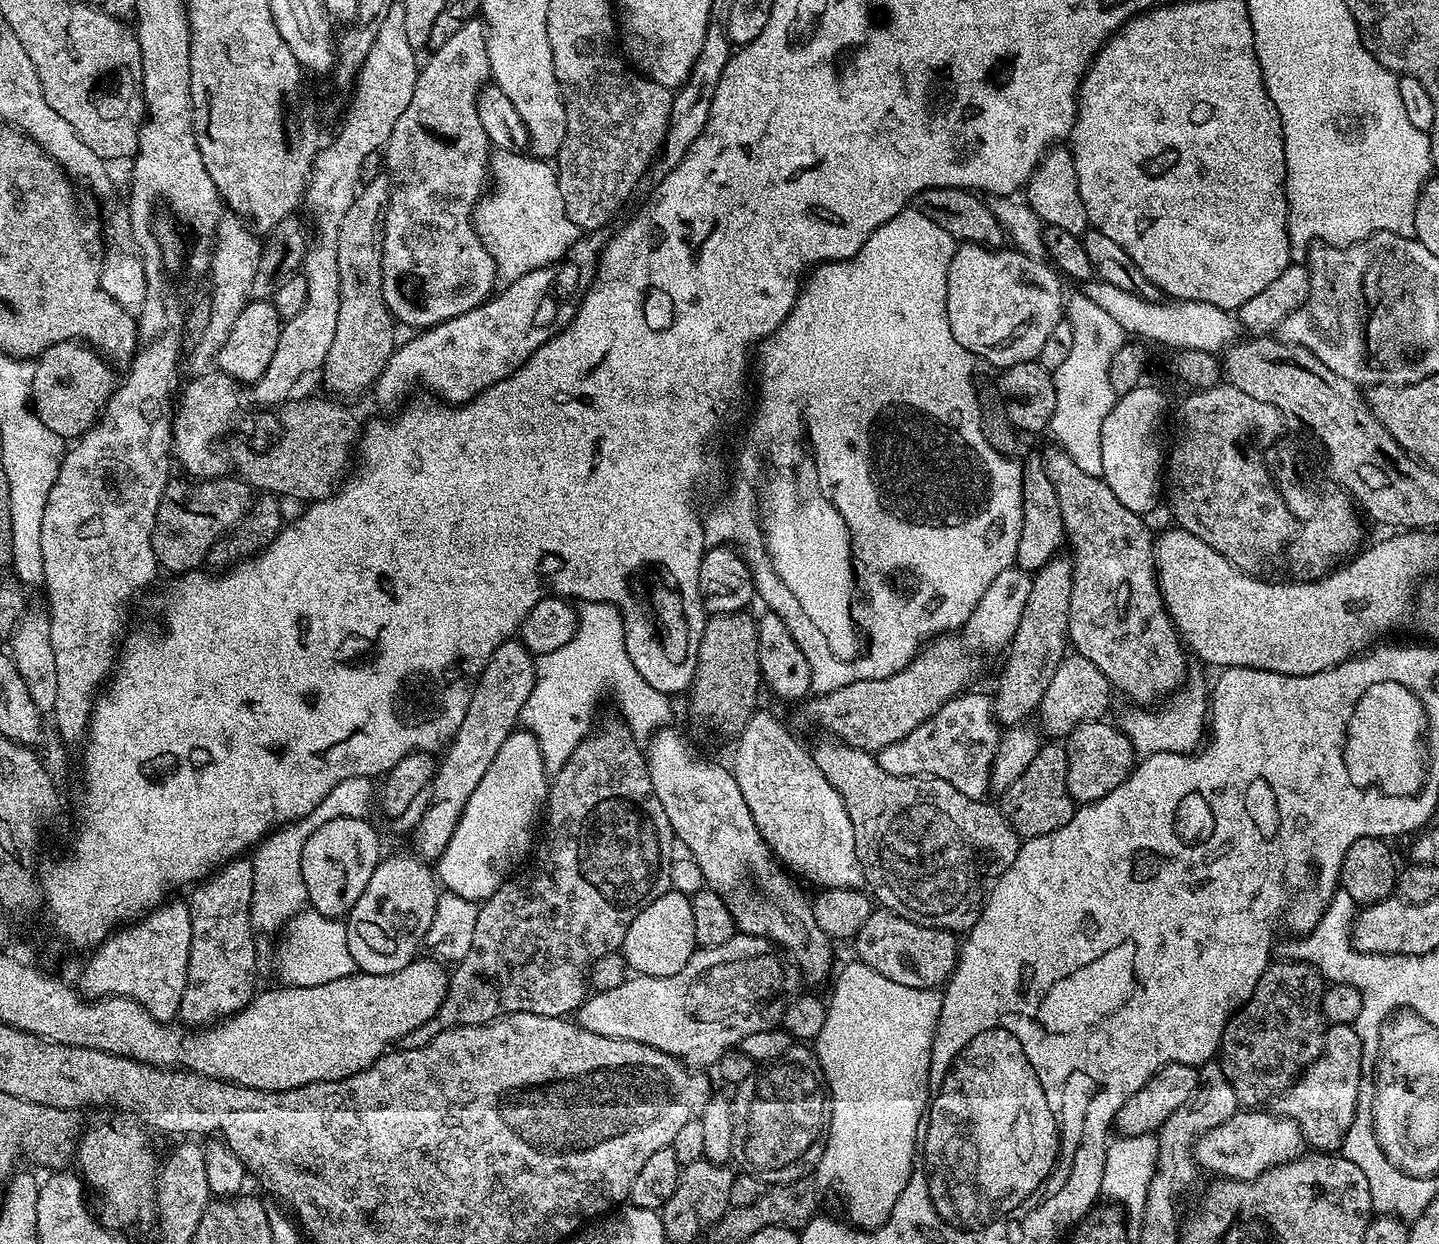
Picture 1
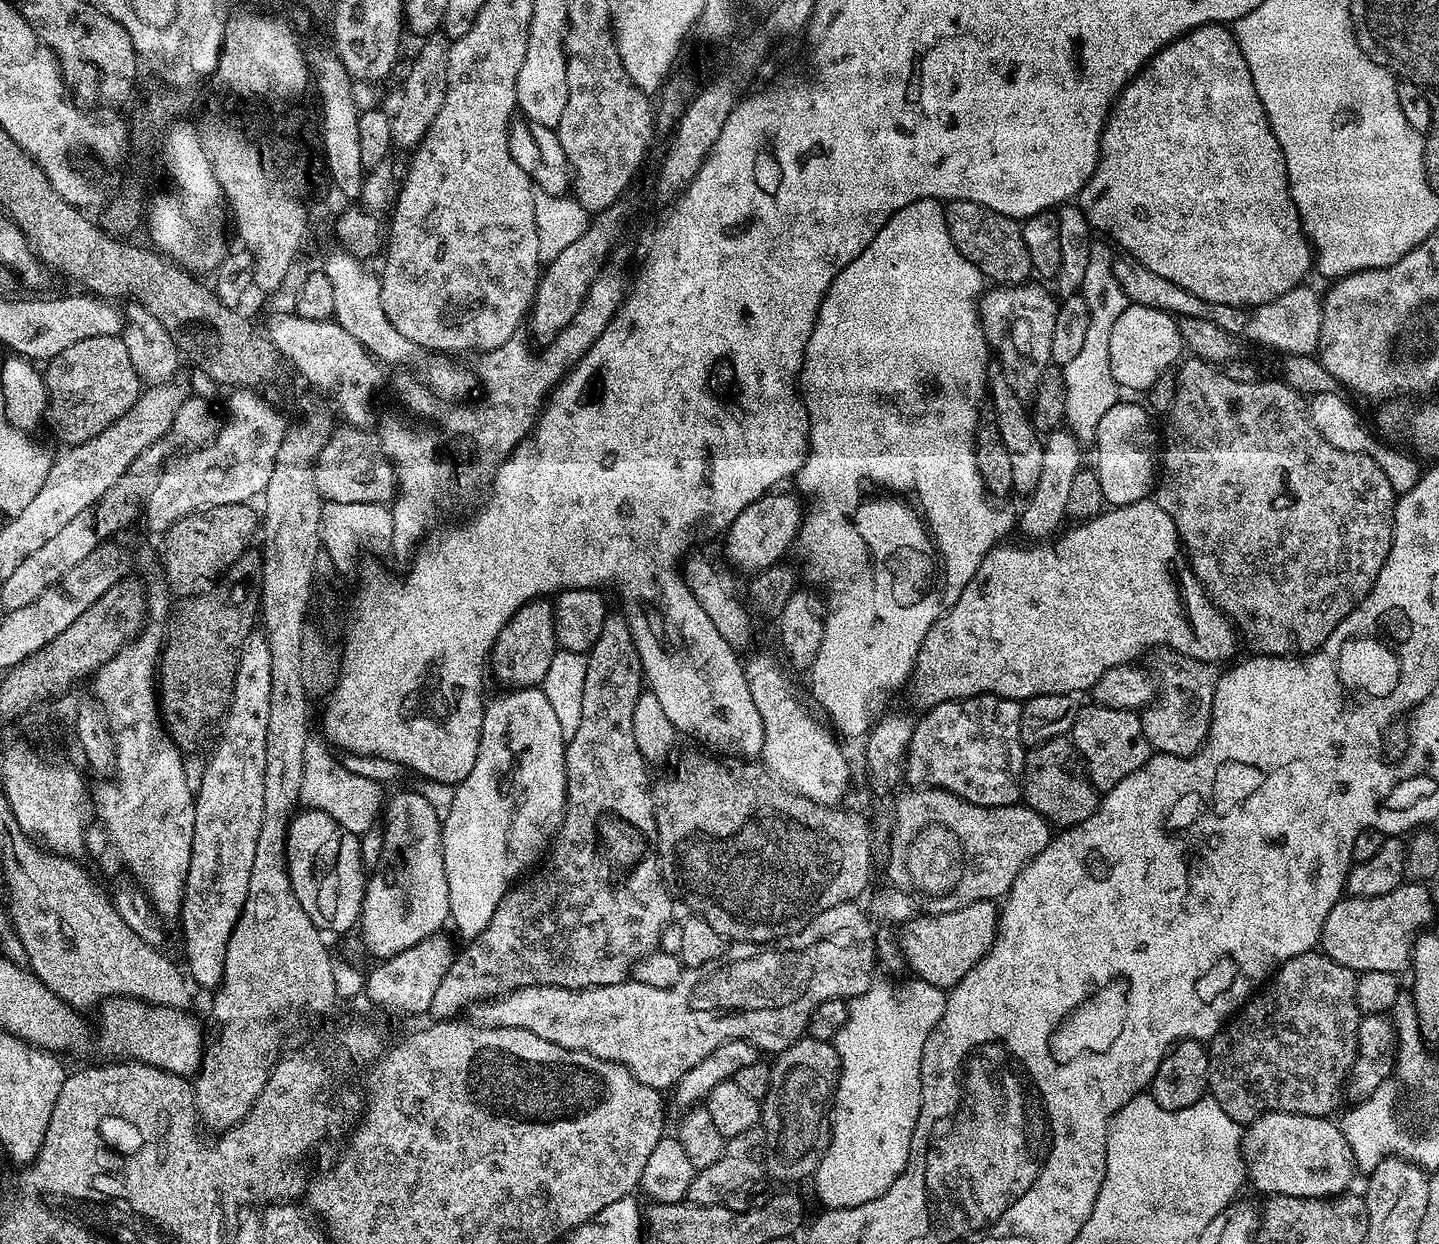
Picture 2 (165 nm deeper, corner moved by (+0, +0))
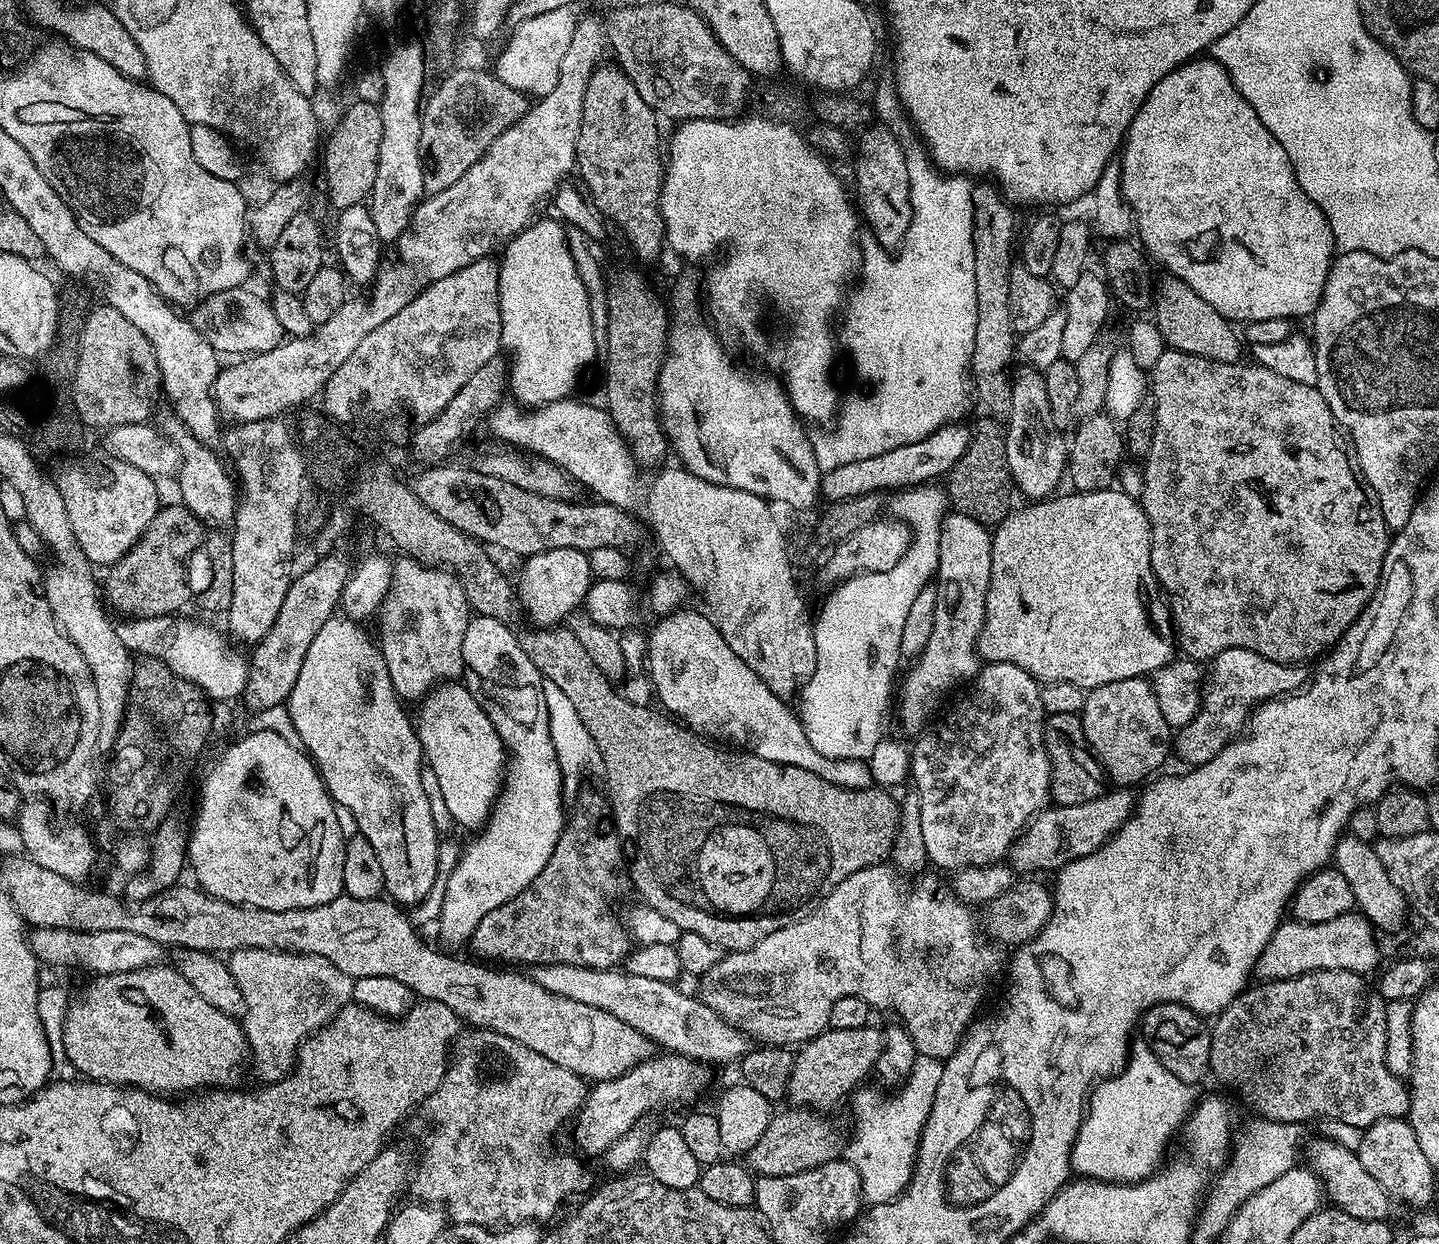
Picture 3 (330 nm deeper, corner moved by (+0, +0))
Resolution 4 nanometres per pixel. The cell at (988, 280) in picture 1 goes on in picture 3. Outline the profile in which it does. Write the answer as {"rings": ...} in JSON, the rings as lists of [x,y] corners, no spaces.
{"rings":[[[1021,367],[1012,381],[1012,411],[1007,413],[1004,441],[1006,460],[1012,475],[1015,491],[1032,502],[1047,500],[1066,476],[1068,444],[1065,433],[1054,426],[1054,414],[1050,414],[1050,397],[1046,395],[1043,371]]]}

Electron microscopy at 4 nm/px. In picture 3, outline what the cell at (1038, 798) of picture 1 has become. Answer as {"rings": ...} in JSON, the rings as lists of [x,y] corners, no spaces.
{"rings":[[[1056,714],[1044,721],[1044,745],[1048,748],[1050,762],[1051,799],[1059,806],[1078,806],[1103,796],[1106,791],[1106,777],[1095,756],[1087,747],[1075,744],[1083,741],[1082,722],[1077,714]]]}

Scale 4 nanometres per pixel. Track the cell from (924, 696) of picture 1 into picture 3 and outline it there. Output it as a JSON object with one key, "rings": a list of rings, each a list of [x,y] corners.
{"rings":[[[1115,487],[1103,488],[1097,492],[1069,491],[1069,496],[1053,495],[1047,500],[1029,503],[1029,508],[1017,507],[995,525],[992,532],[992,561],[990,562],[990,586],[984,607],[984,625],[976,642],[976,651],[981,661],[989,664],[1013,664],[1030,674],[1041,685],[1070,682],[1074,686],[1091,690],[1106,686],[1106,682],[1122,682],[1122,678],[1148,678],[1159,668],[1165,668],[1174,659],[1174,644],[1168,641],[1174,632],[1170,619],[1170,605],[1156,581],[1150,562],[1152,531],[1141,501]]]}

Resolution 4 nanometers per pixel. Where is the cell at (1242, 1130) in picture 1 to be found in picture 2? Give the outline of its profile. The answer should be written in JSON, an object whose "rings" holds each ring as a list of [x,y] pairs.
{"rings":[[[1263,1112],[1257,1120],[1253,1120],[1247,1125],[1246,1131],[1242,1136],[1242,1147],[1244,1150],[1244,1163],[1248,1165],[1247,1179],[1253,1184],[1258,1191],[1264,1192],[1268,1196],[1293,1196],[1294,1198],[1331,1198],[1341,1195],[1345,1191],[1344,1188],[1352,1180],[1352,1172],[1354,1173],[1354,1165],[1352,1162],[1352,1151],[1346,1142],[1343,1134],[1340,1132],[1340,1125],[1335,1119],[1327,1116],[1303,1116],[1302,1114],[1294,1114],[1293,1112]]]}

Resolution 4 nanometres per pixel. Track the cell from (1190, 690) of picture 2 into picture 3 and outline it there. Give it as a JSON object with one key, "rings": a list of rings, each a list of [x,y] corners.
{"rings":[[[1222,650],[1222,654],[1211,661],[1210,668],[1212,673],[1209,676],[1207,673],[1196,717],[1174,736],[1175,755],[1180,755],[1188,766],[1210,762],[1226,745],[1237,739],[1259,704],[1298,692],[1306,684],[1305,669],[1301,665],[1279,664],[1254,650]]]}

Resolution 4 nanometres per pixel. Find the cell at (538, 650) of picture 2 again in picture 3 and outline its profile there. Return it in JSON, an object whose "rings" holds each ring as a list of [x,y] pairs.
{"rings":[[[559,548],[546,550],[542,554],[534,554],[523,561],[520,568],[520,581],[514,587],[518,593],[518,603],[525,617],[536,623],[540,630],[548,630],[559,625],[561,621],[572,615],[583,605],[592,589],[592,561],[589,553],[578,549]]]}

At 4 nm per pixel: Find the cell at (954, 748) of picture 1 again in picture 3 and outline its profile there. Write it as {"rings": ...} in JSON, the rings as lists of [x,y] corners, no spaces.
{"rings":[[[985,663],[963,693],[965,696],[940,721],[937,719],[915,737],[916,745],[910,748],[910,778],[916,783],[922,842],[931,863],[959,870],[1003,861],[1033,816],[1044,811],[1052,795],[1052,771],[1044,745],[1046,713],[1040,689],[1037,680],[1018,666]]]}

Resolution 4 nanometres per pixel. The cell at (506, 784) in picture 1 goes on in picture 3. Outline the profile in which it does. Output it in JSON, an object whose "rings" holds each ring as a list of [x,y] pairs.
{"rings":[[[479,614],[473,615],[464,628],[464,637],[462,638],[464,674],[462,680],[470,690],[474,702],[478,702],[478,706],[490,718],[490,722],[494,726],[498,738],[504,743],[506,767],[504,769],[504,778],[500,785],[500,793],[496,796],[496,802],[492,806],[492,813],[488,816],[488,823],[484,825],[482,831],[477,835],[481,836],[477,840],[469,842],[468,849],[461,854],[460,861],[453,866],[452,873],[448,876],[448,885],[444,888],[444,901],[440,904],[440,936],[448,944],[460,944],[463,940],[464,943],[471,941],[478,922],[482,922],[482,918],[486,918],[486,914],[490,914],[490,910],[498,910],[498,906],[502,906],[514,899],[518,894],[522,894],[522,890],[526,890],[530,886],[530,882],[534,882],[534,878],[538,878],[538,874],[542,874],[546,862],[550,862],[550,854],[554,854],[554,846],[558,846],[558,838],[564,833],[566,823],[566,811],[564,812],[564,780],[560,777],[562,765],[560,759],[556,757],[556,747],[552,741],[552,725],[554,721],[548,715],[549,697],[547,695],[544,696],[546,681],[534,666],[534,662],[530,662],[521,637],[516,637],[512,631],[513,629],[509,625],[503,624],[501,620],[495,620],[489,616]]]}

